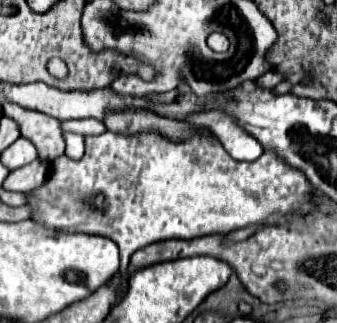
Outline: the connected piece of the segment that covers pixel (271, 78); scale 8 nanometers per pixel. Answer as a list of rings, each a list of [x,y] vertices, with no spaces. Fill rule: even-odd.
[[[267,71],[265,75],[261,75],[261,77],[257,79],[257,85],[259,85],[259,87],[265,87],[265,89],[275,87],[277,83],[281,83],[281,75],[277,75],[275,71]]]

